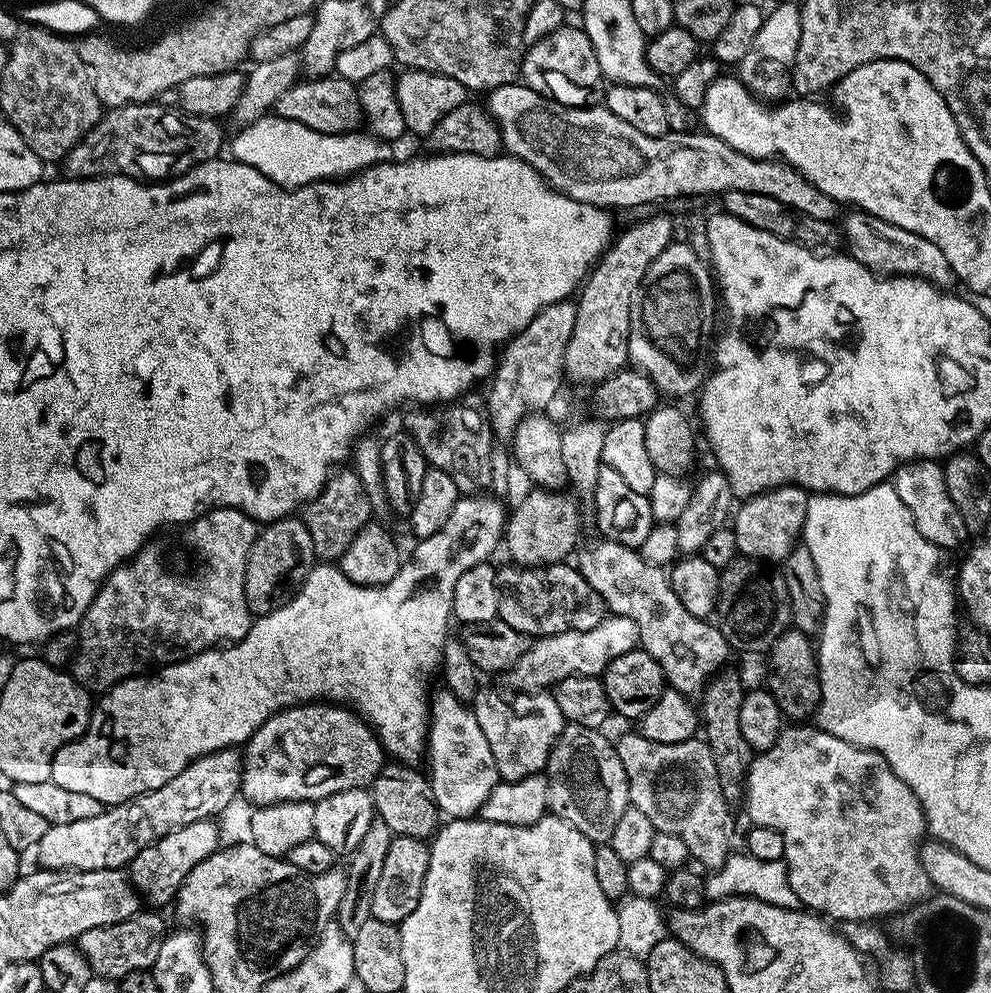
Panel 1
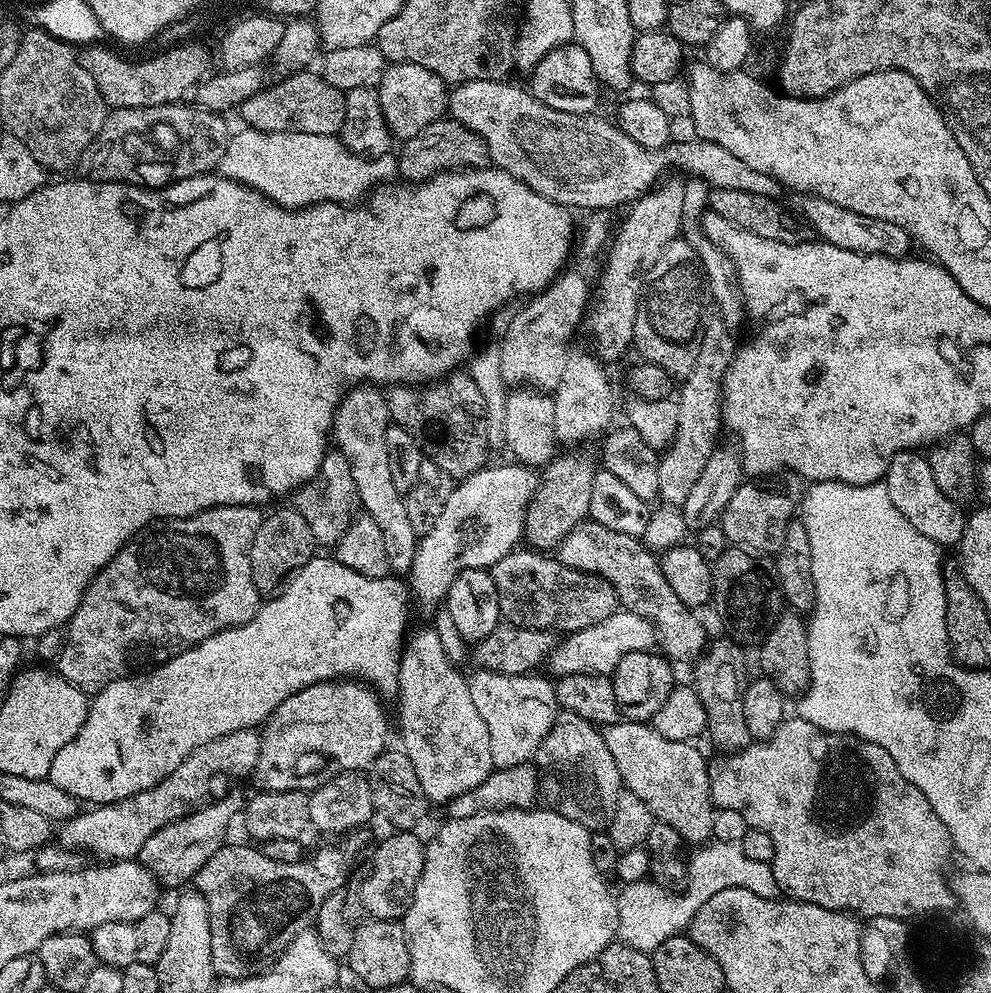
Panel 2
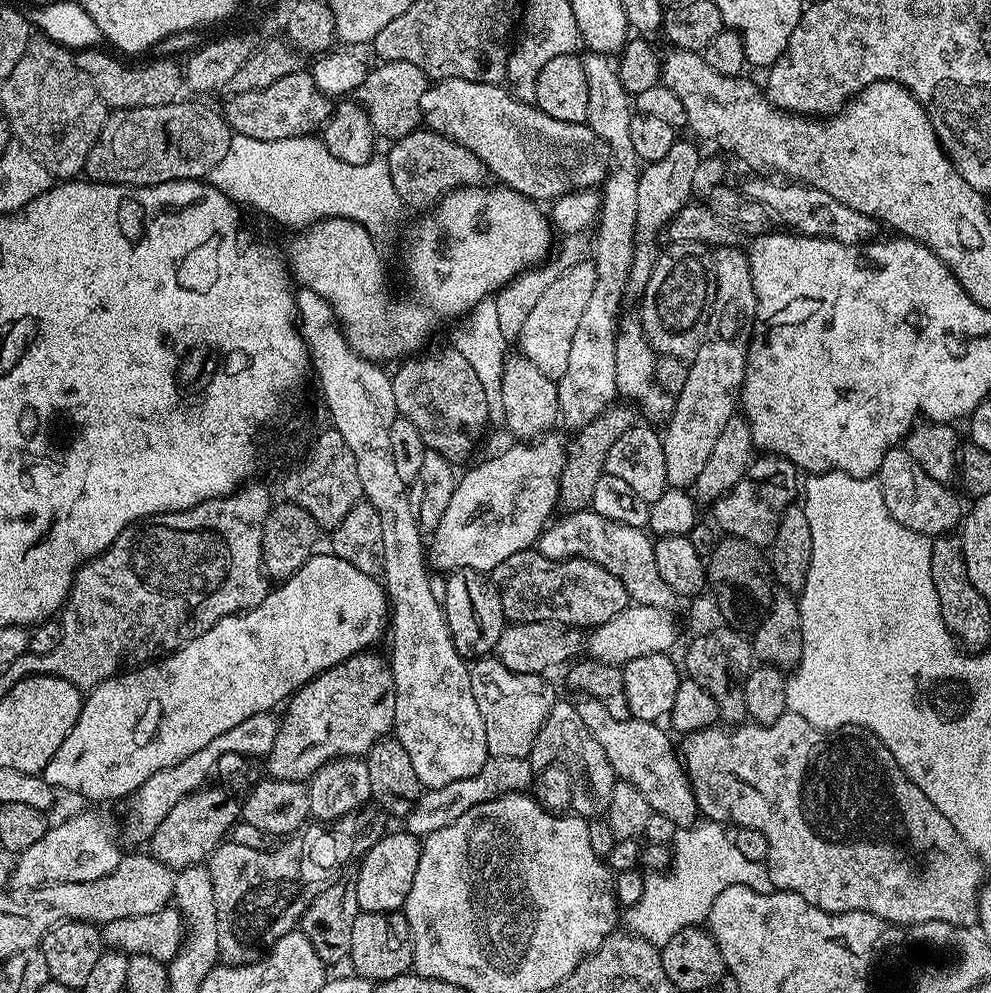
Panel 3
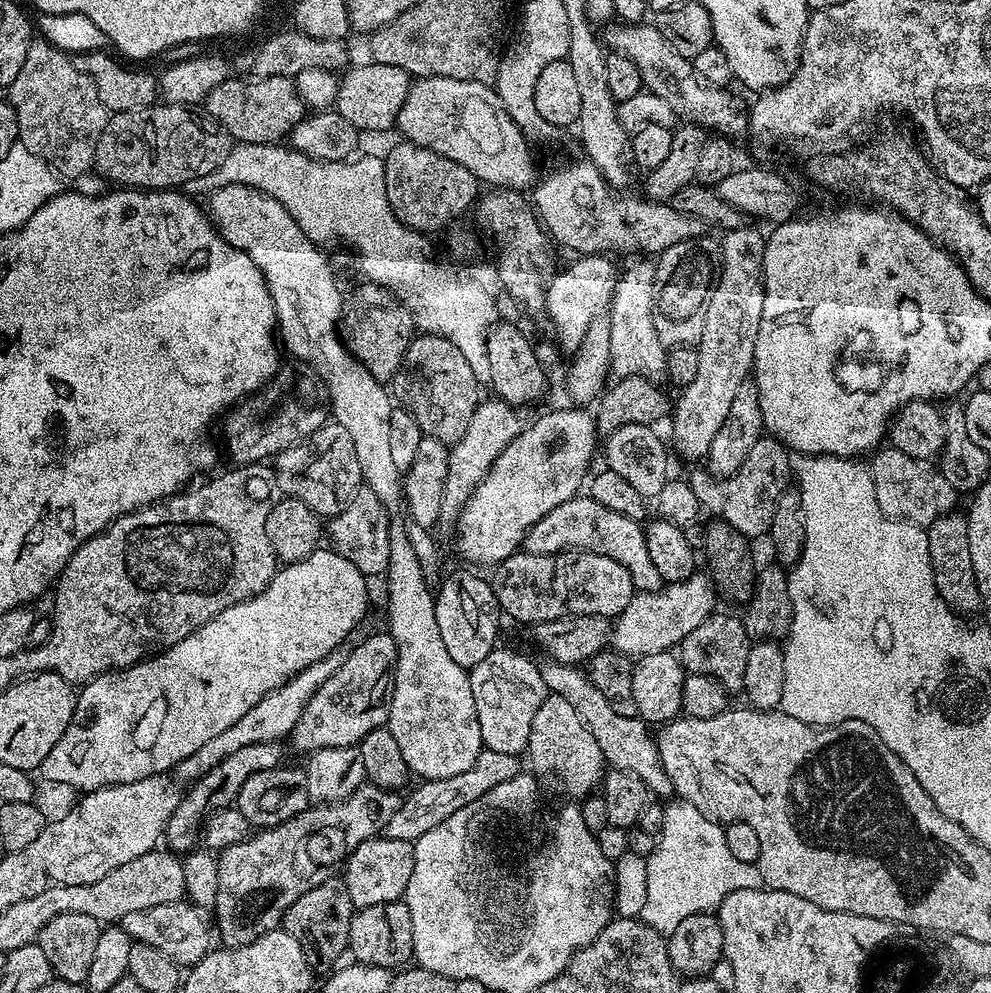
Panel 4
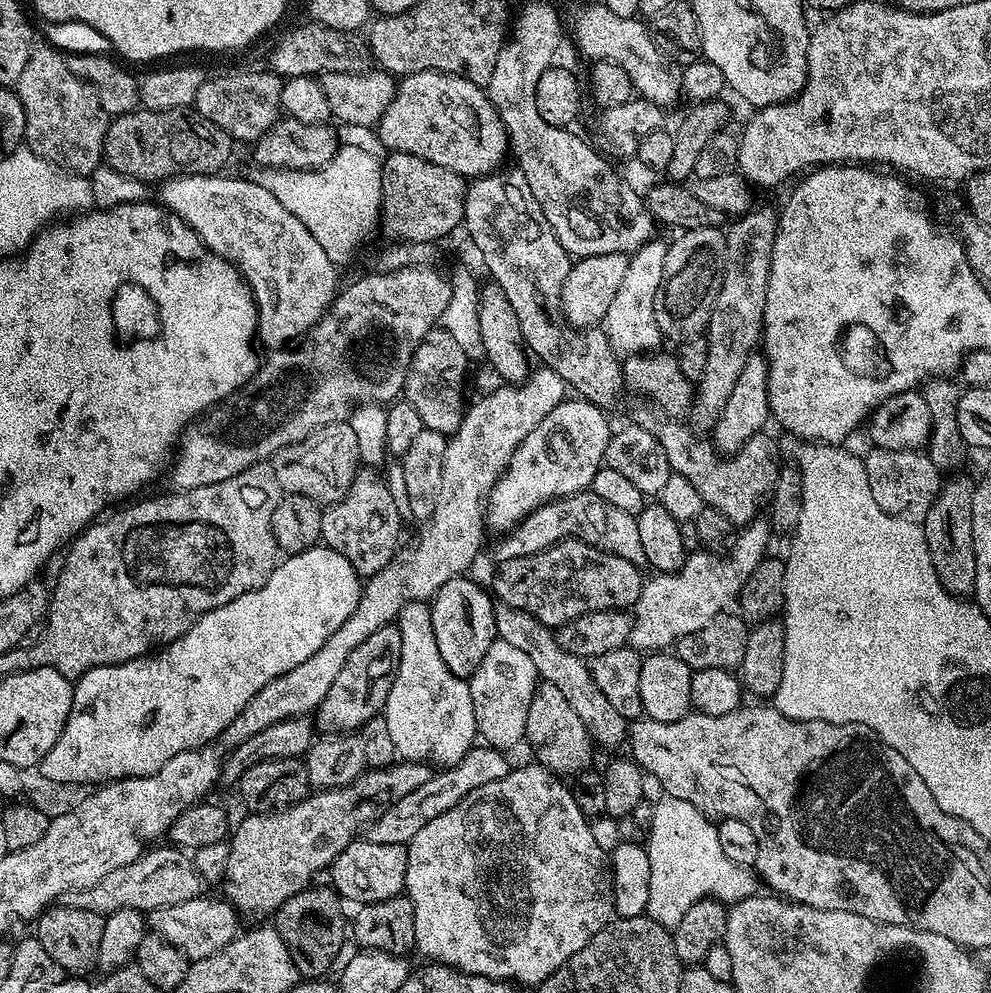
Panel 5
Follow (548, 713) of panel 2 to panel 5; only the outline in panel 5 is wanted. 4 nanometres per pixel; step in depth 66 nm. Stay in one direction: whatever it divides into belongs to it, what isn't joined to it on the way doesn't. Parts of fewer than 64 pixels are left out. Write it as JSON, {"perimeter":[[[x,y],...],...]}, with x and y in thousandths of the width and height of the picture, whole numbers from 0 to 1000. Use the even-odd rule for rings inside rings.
{"perimeter":[[[504,642],[497,645],[494,655],[490,655],[490,663],[480,669],[478,679],[472,685],[474,703],[478,707],[478,723],[483,744],[489,750],[502,755],[514,755],[524,745],[530,744],[531,718],[535,715],[535,707],[539,703],[543,692],[543,682],[539,675],[539,667],[535,667],[532,659],[523,655],[523,651],[515,651],[515,647]]]}

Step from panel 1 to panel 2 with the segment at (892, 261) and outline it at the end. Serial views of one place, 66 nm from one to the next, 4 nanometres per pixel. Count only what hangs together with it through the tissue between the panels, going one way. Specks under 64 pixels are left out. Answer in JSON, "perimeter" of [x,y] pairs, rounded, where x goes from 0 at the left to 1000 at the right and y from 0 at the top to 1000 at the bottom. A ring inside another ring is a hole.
{"perimeter":[[[812,196],[805,208],[806,217],[812,226],[830,245],[840,246],[843,250],[869,254],[871,258],[907,258],[915,259],[922,243],[910,228],[902,228],[902,224],[890,224],[890,220],[874,220],[874,216],[862,216],[862,211],[854,211],[854,207],[845,207],[842,203],[834,203],[834,199]]]}

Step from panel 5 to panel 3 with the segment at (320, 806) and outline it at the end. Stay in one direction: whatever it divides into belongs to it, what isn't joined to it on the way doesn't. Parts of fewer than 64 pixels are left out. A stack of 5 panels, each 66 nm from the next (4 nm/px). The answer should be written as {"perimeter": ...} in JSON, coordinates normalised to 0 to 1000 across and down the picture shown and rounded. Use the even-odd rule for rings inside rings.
{"perimeter":[[[371,812],[361,818],[350,818],[344,826],[335,829],[315,828],[269,858],[252,856],[252,852],[240,852],[233,848],[219,850],[208,867],[208,873],[212,888],[216,888],[216,912],[220,912],[222,967],[227,971],[250,971],[259,966],[268,953],[296,938],[320,900],[333,893],[343,882],[344,875],[356,865],[355,858],[370,855],[372,850],[381,848],[388,841],[390,833],[382,821],[384,819],[378,813]]]}

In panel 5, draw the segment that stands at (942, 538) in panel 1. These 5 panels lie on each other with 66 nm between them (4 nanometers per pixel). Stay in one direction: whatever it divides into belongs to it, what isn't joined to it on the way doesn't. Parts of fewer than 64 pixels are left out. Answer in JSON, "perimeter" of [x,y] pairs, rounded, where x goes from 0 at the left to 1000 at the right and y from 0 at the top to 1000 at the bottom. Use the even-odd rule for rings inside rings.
{"perimeter":[[[881,450],[879,454],[877,459],[871,460],[871,465],[874,469],[874,481],[878,481],[878,493],[882,497],[882,506],[886,506],[886,510],[890,510],[894,518],[911,524],[931,526],[947,502],[951,486],[951,476],[945,472],[940,462],[928,453],[894,453]]]}

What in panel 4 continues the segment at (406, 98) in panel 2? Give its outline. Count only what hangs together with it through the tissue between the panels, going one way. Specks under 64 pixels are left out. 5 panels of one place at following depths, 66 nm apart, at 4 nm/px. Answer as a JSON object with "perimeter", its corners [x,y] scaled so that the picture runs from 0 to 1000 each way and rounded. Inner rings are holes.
{"perimeter":[[[370,62],[364,68],[352,67],[342,78],[341,99],[337,109],[345,119],[356,125],[364,134],[387,133],[400,129],[400,120],[412,98],[414,78],[402,66]],[[355,68],[355,69],[354,69]],[[352,72],[352,73],[351,73]],[[351,73],[351,74],[350,74]]]}

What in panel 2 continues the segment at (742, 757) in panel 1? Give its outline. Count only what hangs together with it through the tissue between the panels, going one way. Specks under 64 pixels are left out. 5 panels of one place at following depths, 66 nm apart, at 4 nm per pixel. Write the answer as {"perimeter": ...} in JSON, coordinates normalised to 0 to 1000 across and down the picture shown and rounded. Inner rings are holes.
{"perimeter":[[[738,642],[730,644],[719,644],[700,666],[697,670],[696,688],[701,693],[704,703],[708,703],[708,711],[712,711],[713,744],[718,744],[724,758],[738,759],[748,757],[757,748],[749,712],[749,699],[755,690],[757,678],[755,669],[751,666],[752,654]]]}

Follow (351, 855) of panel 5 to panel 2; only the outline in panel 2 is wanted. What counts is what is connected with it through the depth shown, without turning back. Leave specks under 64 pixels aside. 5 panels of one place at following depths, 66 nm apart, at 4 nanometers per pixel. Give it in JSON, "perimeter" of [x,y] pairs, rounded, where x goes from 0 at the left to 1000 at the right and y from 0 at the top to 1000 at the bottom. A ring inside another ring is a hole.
{"perimeter":[[[397,837],[395,841],[380,852],[375,872],[363,890],[364,912],[376,926],[407,927],[418,904],[418,896],[422,896],[422,884],[426,884],[429,847],[423,846],[417,838]]]}

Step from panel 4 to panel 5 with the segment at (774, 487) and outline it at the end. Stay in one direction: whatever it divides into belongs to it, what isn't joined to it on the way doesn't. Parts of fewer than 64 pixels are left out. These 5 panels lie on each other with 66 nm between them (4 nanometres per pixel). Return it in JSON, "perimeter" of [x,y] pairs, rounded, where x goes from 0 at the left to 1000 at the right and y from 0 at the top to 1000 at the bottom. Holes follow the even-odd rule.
{"perimeter":[[[657,410],[654,411],[643,413],[641,426],[656,433],[656,437],[666,440],[666,453],[670,456],[671,468],[681,478],[699,486],[700,493],[708,497],[713,511],[729,514],[729,518],[733,518],[733,522],[741,530],[755,528],[768,519],[767,511],[770,508],[772,511],[773,505],[778,501],[779,491],[783,488],[789,470],[789,464],[786,463],[787,451],[775,437],[757,441],[757,445],[753,445],[753,449],[749,449],[744,455],[728,457],[724,455],[717,442],[710,440],[709,443],[708,440],[701,439],[706,437],[697,430],[694,432],[685,422],[671,422],[671,427],[666,431],[667,420]]]}

